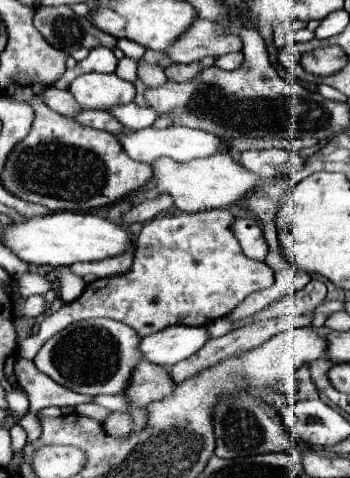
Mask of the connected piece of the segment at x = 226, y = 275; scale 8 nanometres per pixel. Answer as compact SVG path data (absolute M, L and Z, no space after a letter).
M215 209L215 211L199 211L199 213L181 213L181 215L165 215L161 219L149 221L137 239L137 255L133 259L133 265L123 275L113 275L105 279L97 279L89 283L83 291L83 295L71 303L65 303L57 313L47 315L43 323L39 325L39 331L35 335L29 335L19 343L17 355L23 359L33 359L37 351L45 345L47 339L63 331L69 323L79 319L91 319L91 317L109 317L115 321L121 321L135 329L139 337L157 333L169 325L207 325L215 319L221 319L229 315L237 303L241 303L247 295L265 289L273 283L273 269L265 265L263 261L253 261L243 255L241 245L235 239L233 233L235 217L227 209Z

